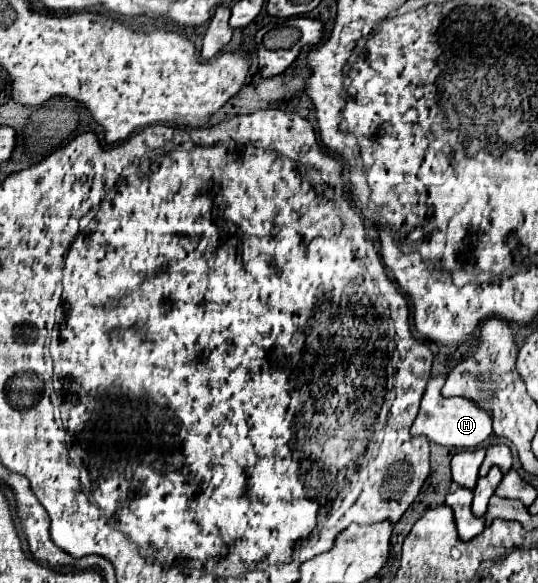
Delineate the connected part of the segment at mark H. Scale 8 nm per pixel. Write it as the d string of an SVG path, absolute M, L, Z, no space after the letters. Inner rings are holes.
M433 377L421 399L419 413L411 427L411 435L423 435L433 443L445 447L461 447L461 449L471 449L483 443L493 433L491 413L467 397L443 397L441 389L443 389L443 377Z

